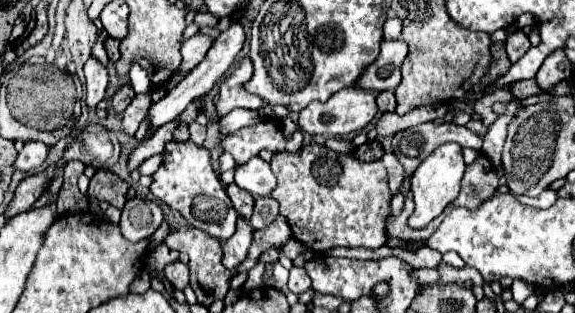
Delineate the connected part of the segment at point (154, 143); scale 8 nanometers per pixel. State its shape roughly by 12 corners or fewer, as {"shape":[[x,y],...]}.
{"shape":[[179,120],[165,124],[132,152],[128,173],[164,150]]}

